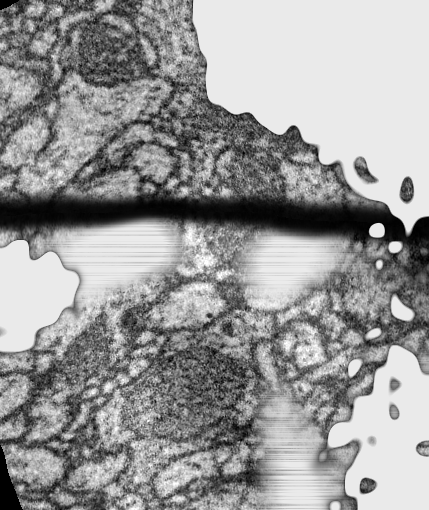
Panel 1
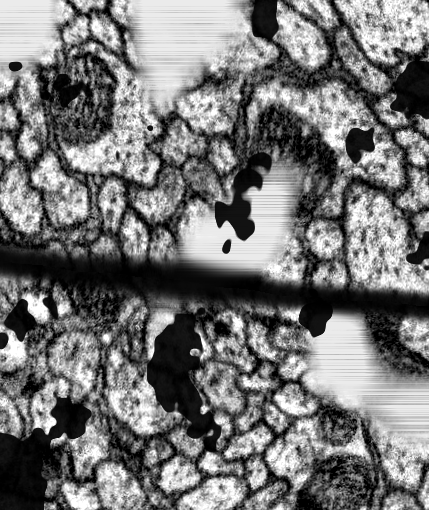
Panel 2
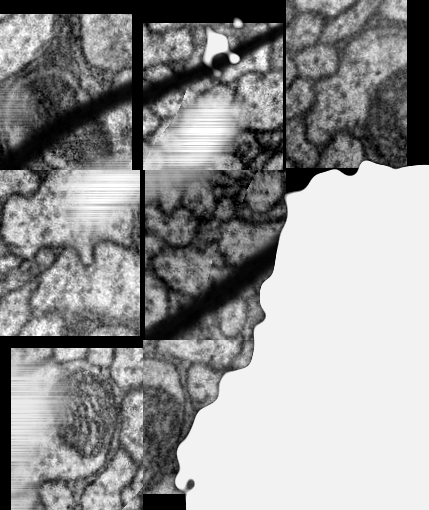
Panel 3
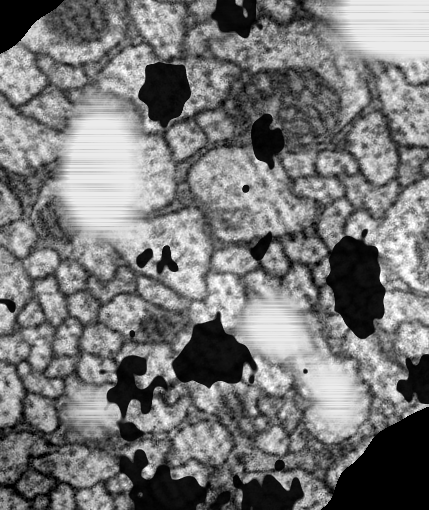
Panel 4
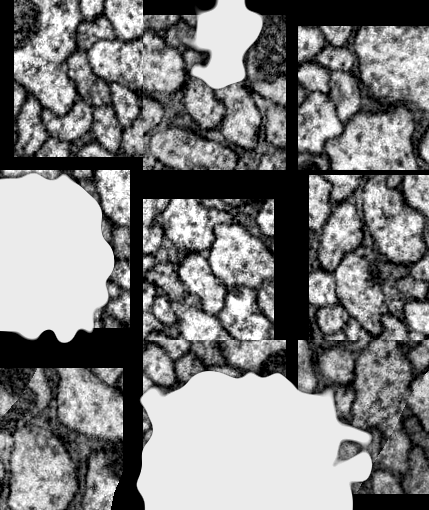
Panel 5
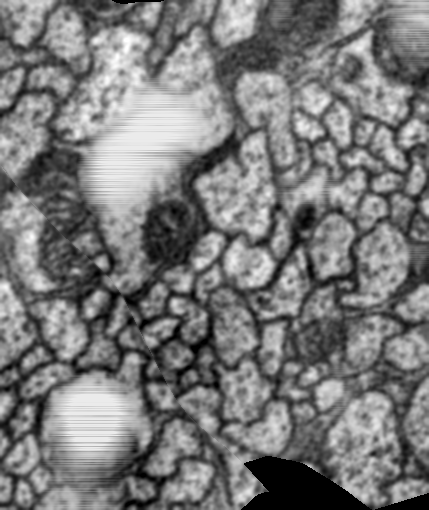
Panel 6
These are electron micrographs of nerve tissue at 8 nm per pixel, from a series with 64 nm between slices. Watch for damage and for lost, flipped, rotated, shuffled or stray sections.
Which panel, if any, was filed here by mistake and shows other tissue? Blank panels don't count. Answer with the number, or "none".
1

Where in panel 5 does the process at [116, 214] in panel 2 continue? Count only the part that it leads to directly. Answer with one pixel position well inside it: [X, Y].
[281, 125]

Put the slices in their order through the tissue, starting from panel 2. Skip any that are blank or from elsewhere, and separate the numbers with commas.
2, 6, 3, 4, 5

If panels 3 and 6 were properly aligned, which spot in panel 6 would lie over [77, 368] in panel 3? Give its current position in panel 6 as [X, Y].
[45, 456]

